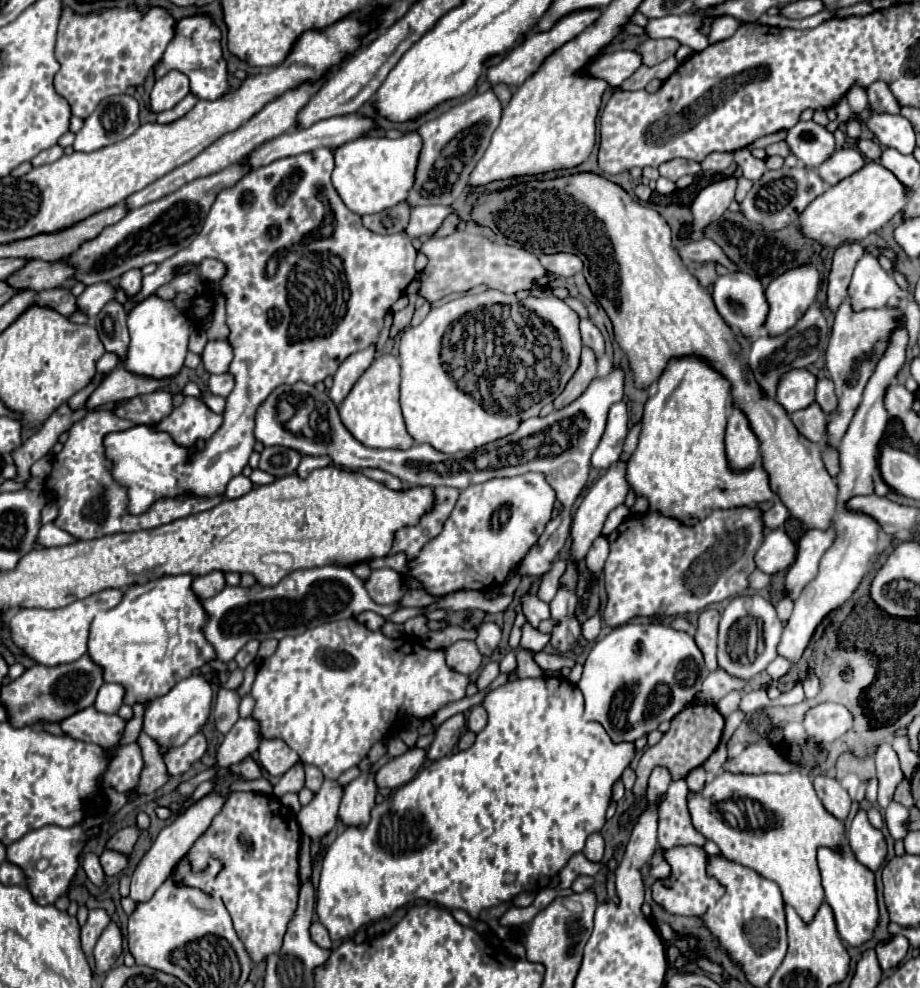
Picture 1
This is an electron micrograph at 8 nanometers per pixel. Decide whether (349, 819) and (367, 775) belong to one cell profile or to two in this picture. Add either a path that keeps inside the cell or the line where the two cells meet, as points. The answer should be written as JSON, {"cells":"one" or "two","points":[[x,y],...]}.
{"cells":"one","points":[[350,799]]}

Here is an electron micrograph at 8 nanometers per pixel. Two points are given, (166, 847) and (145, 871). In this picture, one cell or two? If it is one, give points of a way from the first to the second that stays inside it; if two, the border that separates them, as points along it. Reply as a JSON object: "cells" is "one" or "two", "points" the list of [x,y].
{"cells":"one","points":[[163,865]]}

